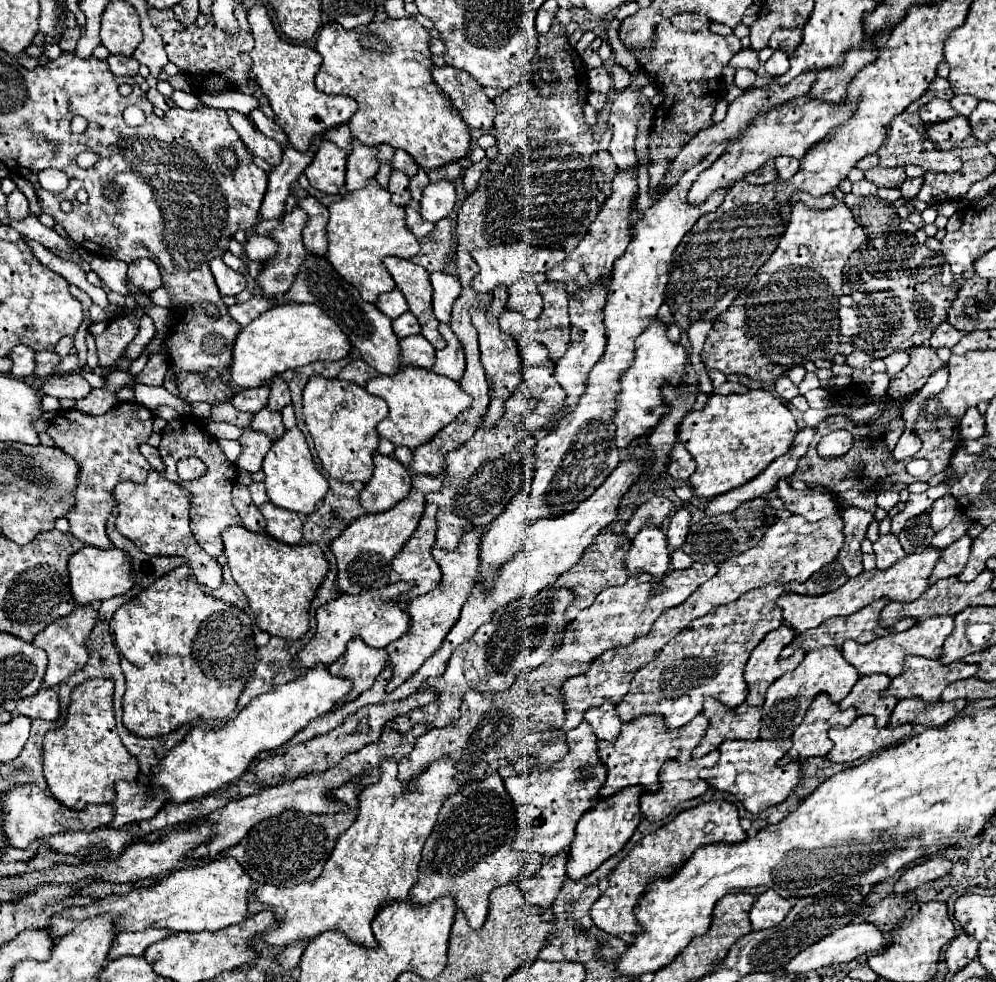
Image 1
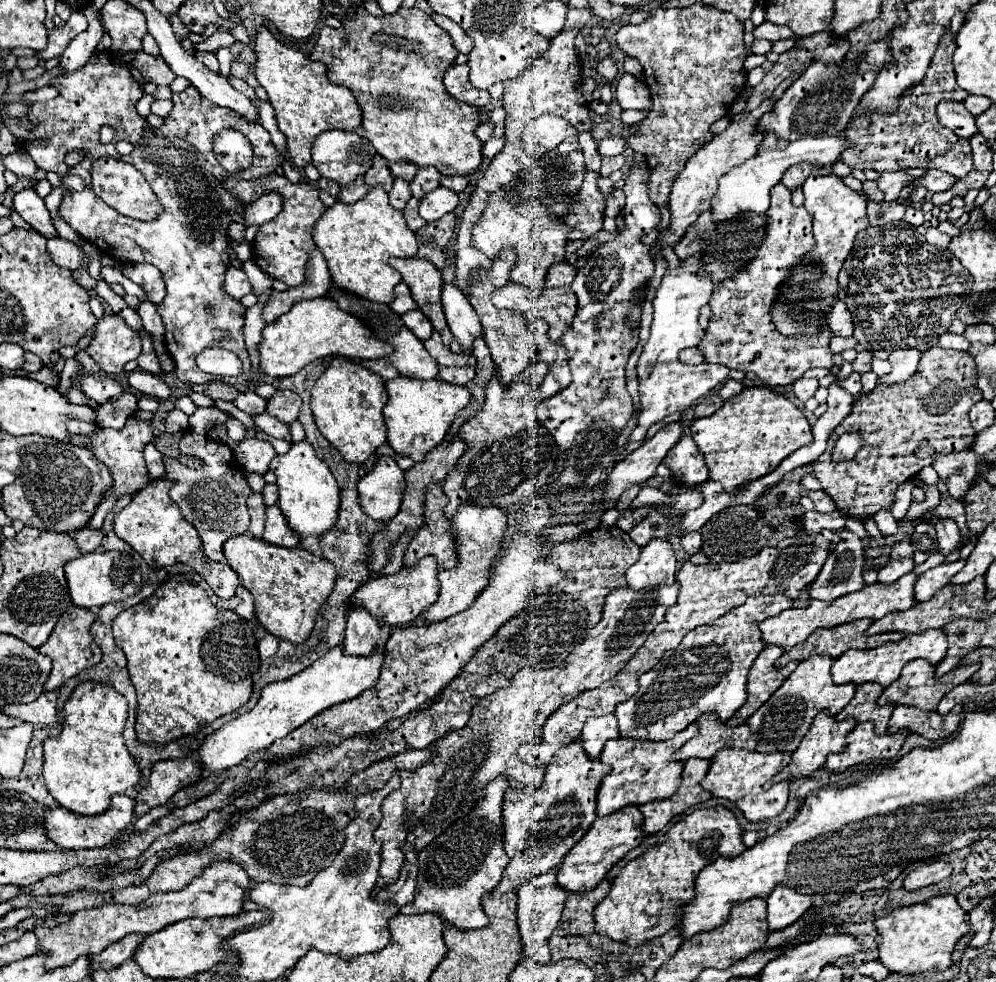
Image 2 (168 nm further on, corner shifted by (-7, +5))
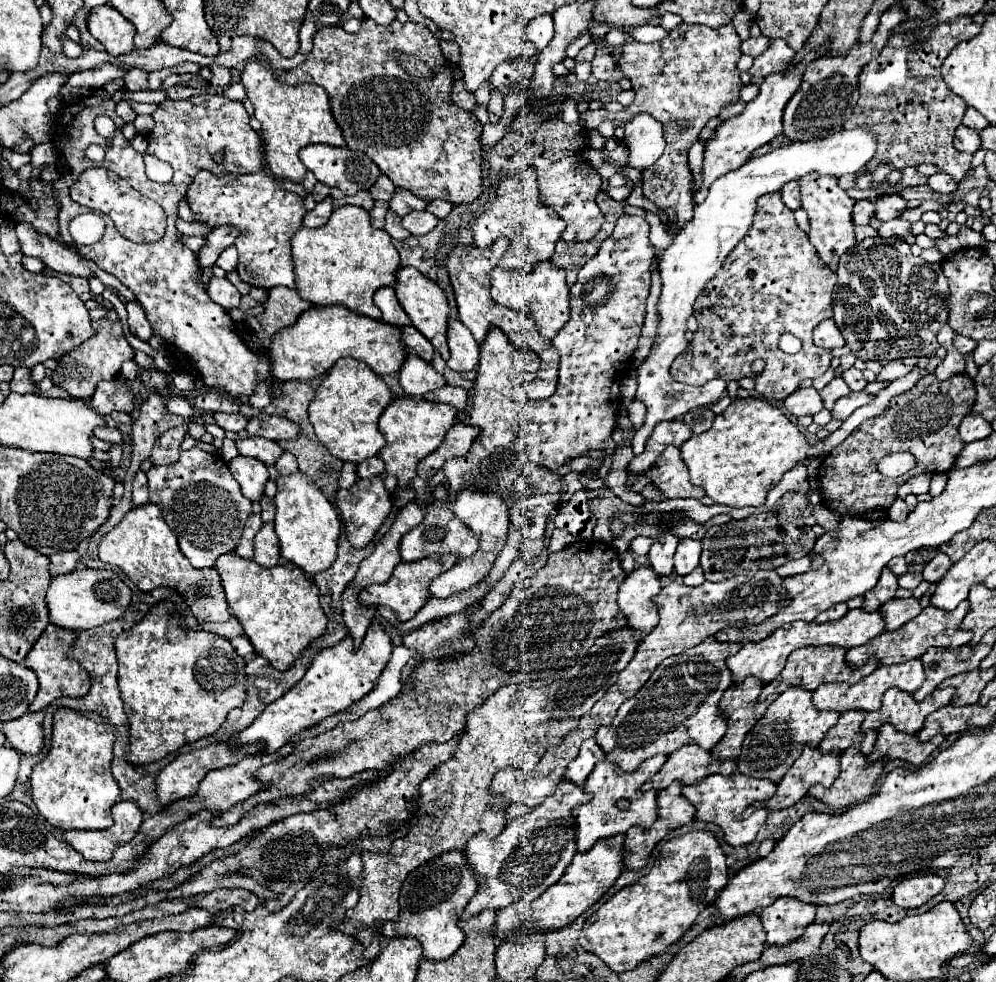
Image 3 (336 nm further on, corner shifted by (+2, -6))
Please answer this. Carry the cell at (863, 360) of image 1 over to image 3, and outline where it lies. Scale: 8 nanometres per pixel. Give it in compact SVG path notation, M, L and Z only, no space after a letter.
M849 368L849 370L845 370L843 372L843 380L847 382L847 386L853 390L853 392L859 392L859 390L863 390L865 388L865 378L863 378L863 374L861 374L861 370L857 370L857 368Z

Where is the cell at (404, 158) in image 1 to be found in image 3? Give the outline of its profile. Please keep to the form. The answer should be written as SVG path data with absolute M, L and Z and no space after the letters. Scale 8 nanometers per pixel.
M379 176L379 180L371 186L371 196L375 198L375 200L385 200L385 202L389 202L391 198L393 198L393 194L395 194L395 184L387 178L387 176Z

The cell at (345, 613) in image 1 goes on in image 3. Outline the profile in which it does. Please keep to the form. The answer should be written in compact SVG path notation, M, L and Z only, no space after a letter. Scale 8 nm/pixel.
M433 554L433 556L427 556L427 558L423 558L419 562L411 562L411 564L403 564L401 562L393 570L393 576L389 578L389 582L385 582L383 586L377 584L377 586L369 586L369 588L361 590L359 604L363 608L369 608L369 606L387 606L387 608L391 608L397 614L397 620L407 622L407 620L411 620L417 614L417 610L429 598L427 596L427 586L431 584L431 580L437 578L439 574L447 572L455 562L457 562L457 558L451 556L451 554L443 554L443 556Z

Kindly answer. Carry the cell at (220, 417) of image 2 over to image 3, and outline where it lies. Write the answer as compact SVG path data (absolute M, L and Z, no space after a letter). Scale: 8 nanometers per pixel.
M187 424L169 428L163 432L157 440L157 446L151 452L151 462L153 464L173 464L179 458L181 452L181 442L187 434Z

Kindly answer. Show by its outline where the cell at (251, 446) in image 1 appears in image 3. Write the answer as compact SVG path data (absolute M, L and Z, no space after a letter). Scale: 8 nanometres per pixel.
M239 454L233 460L229 460L227 466L233 478L239 482L243 496L247 496L249 500L259 500L263 496L263 488L265 482L269 480L269 472L261 460Z

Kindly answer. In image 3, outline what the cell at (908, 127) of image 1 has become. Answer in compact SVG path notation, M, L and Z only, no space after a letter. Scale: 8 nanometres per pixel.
M961 16L951 24L939 24L923 48L907 48L903 40L889 40L879 54L879 60L873 60L863 68L859 76L861 96L853 116L845 122L845 128L867 128L877 138L877 152L865 164L865 172L873 172L879 164L889 164L895 170L933 164L937 166L937 172L949 174L955 182L963 180L973 156L955 150L953 134L961 124L967 104L945 86L941 64L959 42L975 34L979 34L979 26L971 22L971 16Z

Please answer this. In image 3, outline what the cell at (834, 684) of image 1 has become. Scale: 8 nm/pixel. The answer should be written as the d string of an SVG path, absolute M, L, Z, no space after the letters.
M791 686L777 700L769 704L765 716L759 718L755 726L747 732L741 746L741 756L737 760L737 772L779 782L787 774L791 764L801 756L801 748L805 744L817 746L837 720L839 712L827 712L815 708L811 690L803 686Z

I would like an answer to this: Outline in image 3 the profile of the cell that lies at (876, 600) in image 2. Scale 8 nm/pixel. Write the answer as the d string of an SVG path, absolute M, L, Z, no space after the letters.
M863 608L849 610L843 618L833 620L833 622L825 622L825 624L819 624L819 622L795 622L795 624L787 624L783 628L777 628L765 640L745 642L743 648L727 660L727 666L733 672L733 684L743 682L747 676L757 676L759 680L763 680L767 684L767 682L771 682L771 680L775 680L779 676L779 672L785 666L787 656L793 650L797 650L797 648L803 648L803 646L825 646L825 644L843 646L843 648L861 646L867 640L871 640L877 634L881 634L885 630L885 626L887 624L885 624L885 618L883 618L881 610L867 612Z

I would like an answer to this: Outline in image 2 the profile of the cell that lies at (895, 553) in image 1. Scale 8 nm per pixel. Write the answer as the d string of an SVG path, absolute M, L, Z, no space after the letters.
M902 559L902 561L890 561L884 569L878 573L878 583L894 583L902 575L910 573L914 569L914 559Z

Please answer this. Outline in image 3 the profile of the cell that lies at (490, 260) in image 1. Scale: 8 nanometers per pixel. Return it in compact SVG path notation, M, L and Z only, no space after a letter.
M533 168L521 170L511 178L501 178L497 186L497 198L493 206L479 216L473 224L473 246L479 250L489 248L499 238L509 238L509 242L519 242L527 246L529 260L533 264L545 262L551 258L557 240L561 238L565 224L551 208L543 208L539 204L537 176Z

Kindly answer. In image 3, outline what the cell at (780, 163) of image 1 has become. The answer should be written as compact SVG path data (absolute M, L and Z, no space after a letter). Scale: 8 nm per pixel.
M795 180L783 184L783 188L781 188L781 198L783 198L783 202L785 202L787 208L791 208L791 210L801 208L801 200L799 200L799 184L797 184Z

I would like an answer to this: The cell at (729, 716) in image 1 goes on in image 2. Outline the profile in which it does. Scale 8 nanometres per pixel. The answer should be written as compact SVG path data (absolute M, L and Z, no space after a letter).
M714 713L702 715L696 723L700 725L698 735L692 737L684 747L678 749L678 753L672 757L674 761L686 761L690 757L712 759L724 747L748 749L748 751L756 749L756 741L748 725L740 725L732 729L724 723L718 723Z

